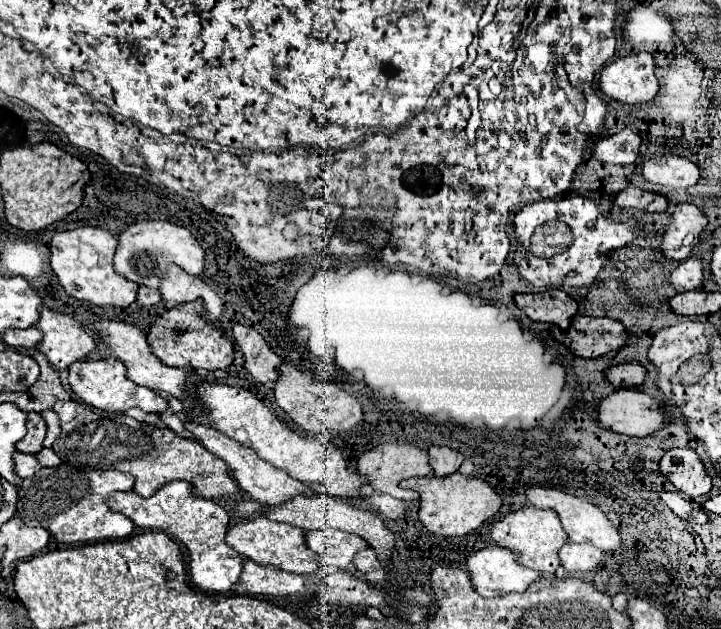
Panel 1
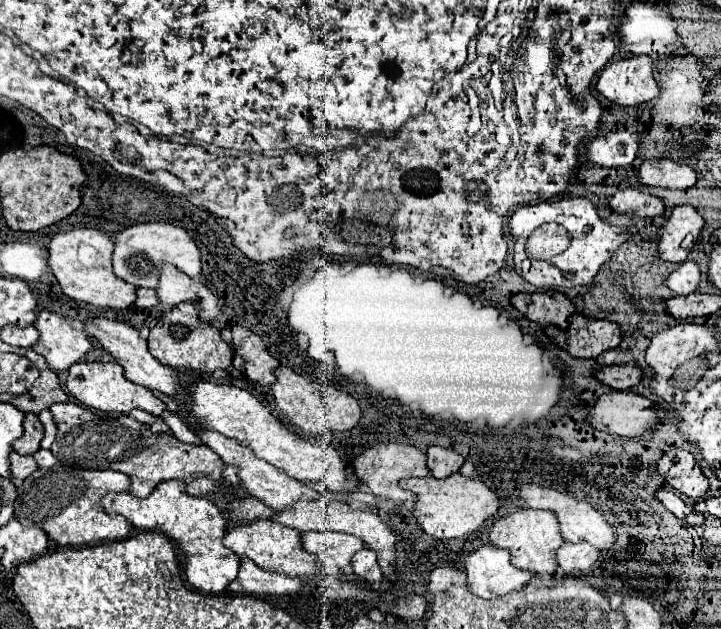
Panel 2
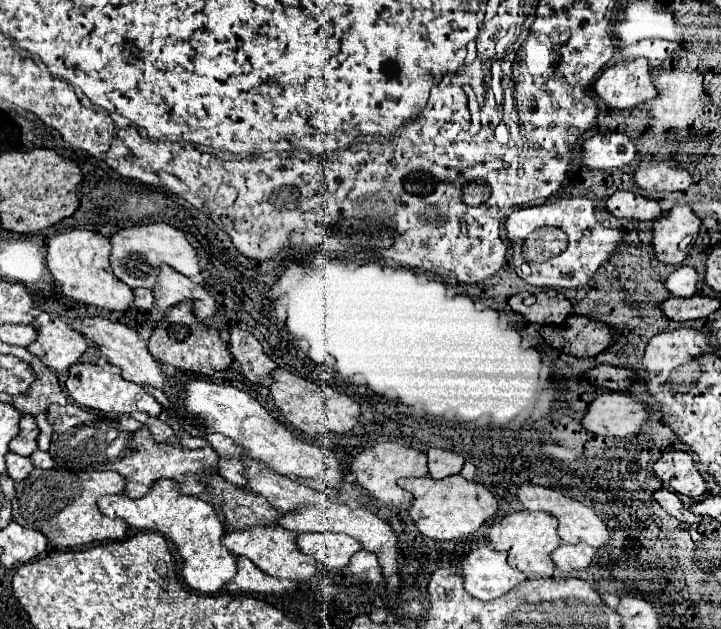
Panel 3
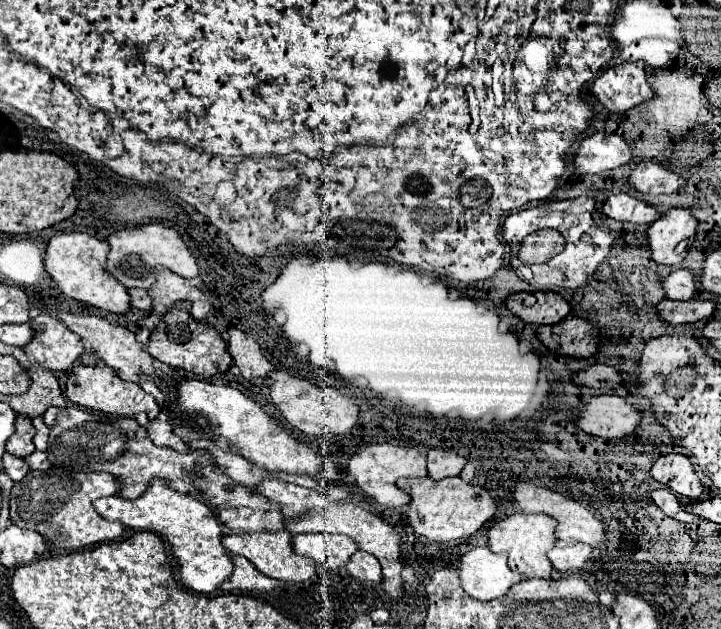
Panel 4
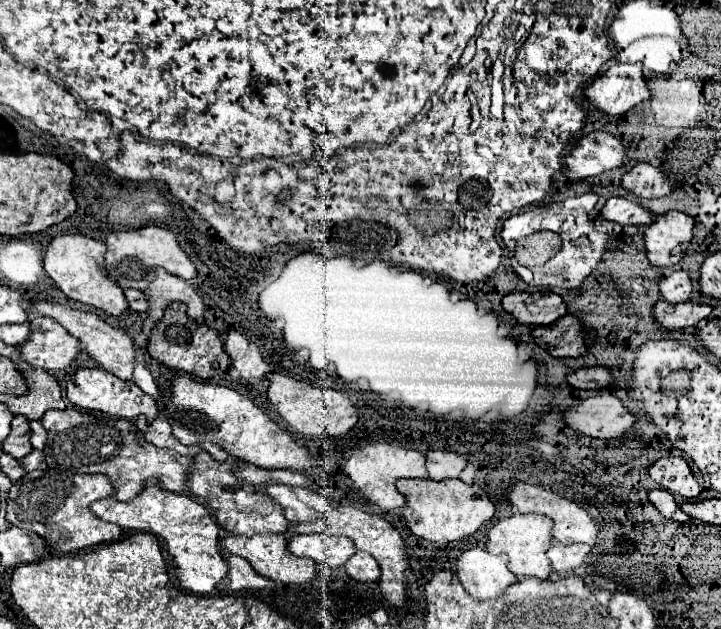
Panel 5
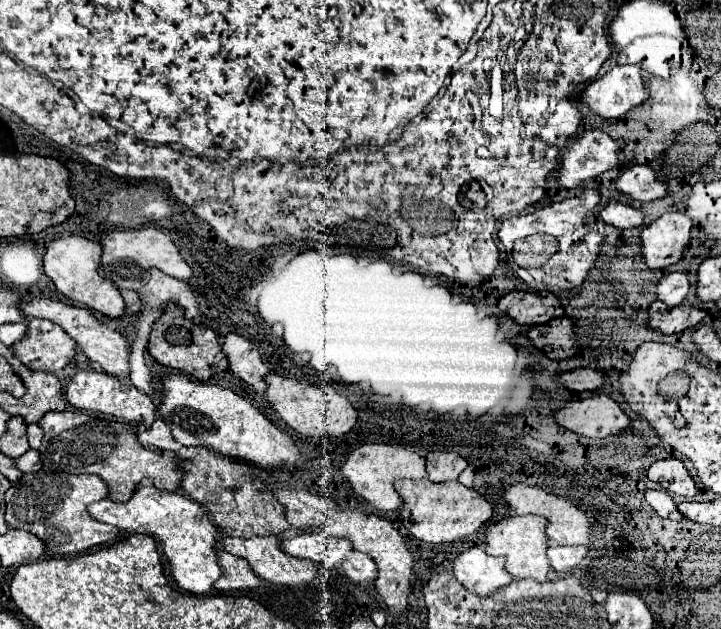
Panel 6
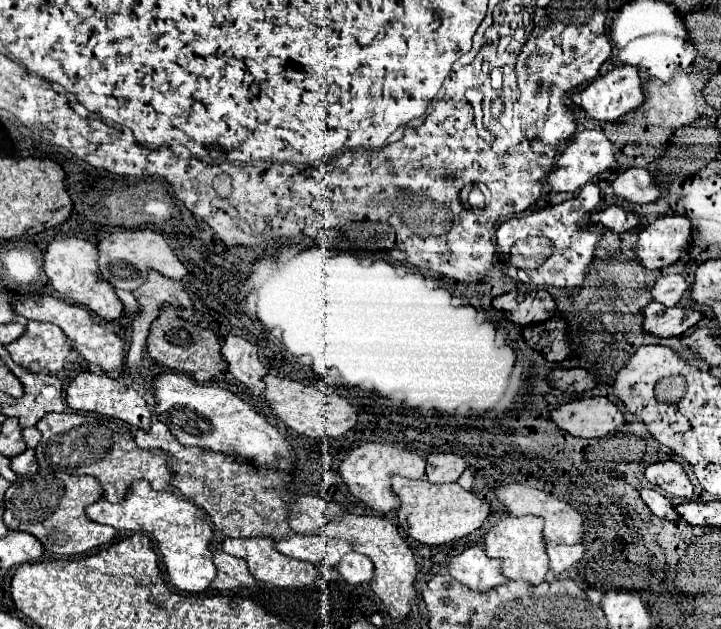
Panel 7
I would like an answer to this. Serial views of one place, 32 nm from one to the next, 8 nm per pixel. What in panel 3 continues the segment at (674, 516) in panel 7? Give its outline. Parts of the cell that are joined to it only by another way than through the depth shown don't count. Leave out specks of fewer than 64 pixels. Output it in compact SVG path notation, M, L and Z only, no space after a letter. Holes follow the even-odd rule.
M656 490L656 492L654 492L654 498L660 502L660 506L662 506L668 514L676 516L676 518L682 520L682 522L700 522L700 520L702 520L702 516L692 514L690 508L684 506L684 502L682 502L674 492L670 492L670 490Z

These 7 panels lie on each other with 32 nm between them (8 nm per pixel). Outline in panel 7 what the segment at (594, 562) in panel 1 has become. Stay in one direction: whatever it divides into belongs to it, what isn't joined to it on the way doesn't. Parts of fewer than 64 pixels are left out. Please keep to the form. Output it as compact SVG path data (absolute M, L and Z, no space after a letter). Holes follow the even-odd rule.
M548 544L546 546L546 552L548 552L548 558L550 558L550 568L554 572L564 572L568 568L572 568L586 552L586 546L582 544L576 544L576 546L552 546Z

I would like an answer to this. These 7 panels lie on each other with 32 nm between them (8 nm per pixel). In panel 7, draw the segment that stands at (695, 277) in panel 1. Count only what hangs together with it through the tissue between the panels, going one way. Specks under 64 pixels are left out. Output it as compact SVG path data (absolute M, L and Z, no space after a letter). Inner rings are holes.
M666 274L656 280L656 284L652 288L652 296L656 302L670 308L682 300L686 290L688 290L688 282L682 274Z

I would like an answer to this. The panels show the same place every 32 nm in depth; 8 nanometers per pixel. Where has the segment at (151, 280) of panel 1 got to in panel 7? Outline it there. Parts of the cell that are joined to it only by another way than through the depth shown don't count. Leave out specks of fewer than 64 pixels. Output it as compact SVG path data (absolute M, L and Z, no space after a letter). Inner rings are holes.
M150 228L112 232L104 240L100 240L98 248L100 248L100 260L98 260L100 274L114 288L124 288L124 290L140 288L140 284L148 278L148 268L158 270L160 274L174 278L174 280L182 280L184 276L188 276L188 268L176 256L176 252L168 244L168 240Z

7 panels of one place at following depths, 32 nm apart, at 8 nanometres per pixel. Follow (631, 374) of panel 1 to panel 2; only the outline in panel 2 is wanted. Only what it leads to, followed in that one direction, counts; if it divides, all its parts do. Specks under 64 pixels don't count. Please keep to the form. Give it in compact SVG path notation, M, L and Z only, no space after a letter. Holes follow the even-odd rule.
M624 364L624 366L604 366L598 372L598 378L614 388L614 390L630 390L636 384L640 384L642 380L642 370L638 366L632 364Z

